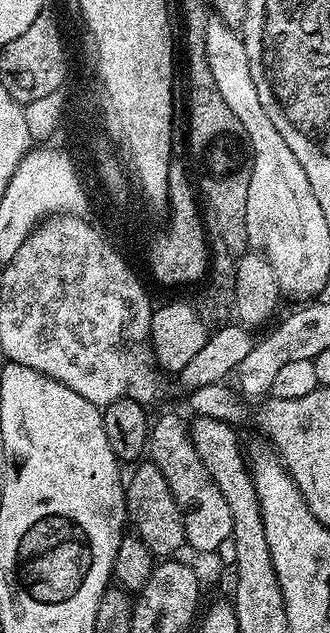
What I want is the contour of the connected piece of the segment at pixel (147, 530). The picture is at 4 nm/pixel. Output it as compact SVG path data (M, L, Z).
M140 462L135 465L132 477L127 477L124 489L124 506L130 528L148 549L153 557L168 558L181 547L185 547L184 527L182 526L182 514L174 502L174 496L170 494L170 488L166 486L166 478L162 478L162 470L151 462Z

